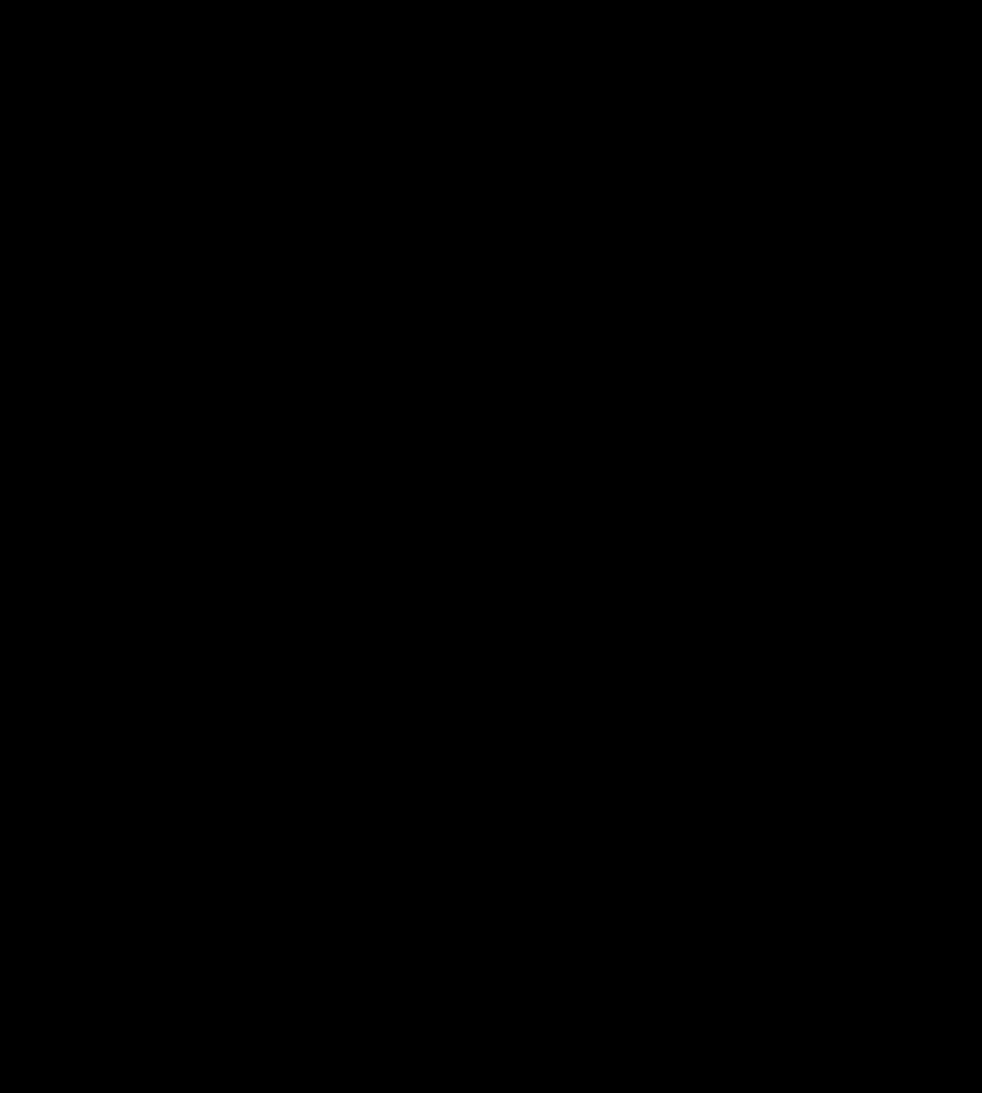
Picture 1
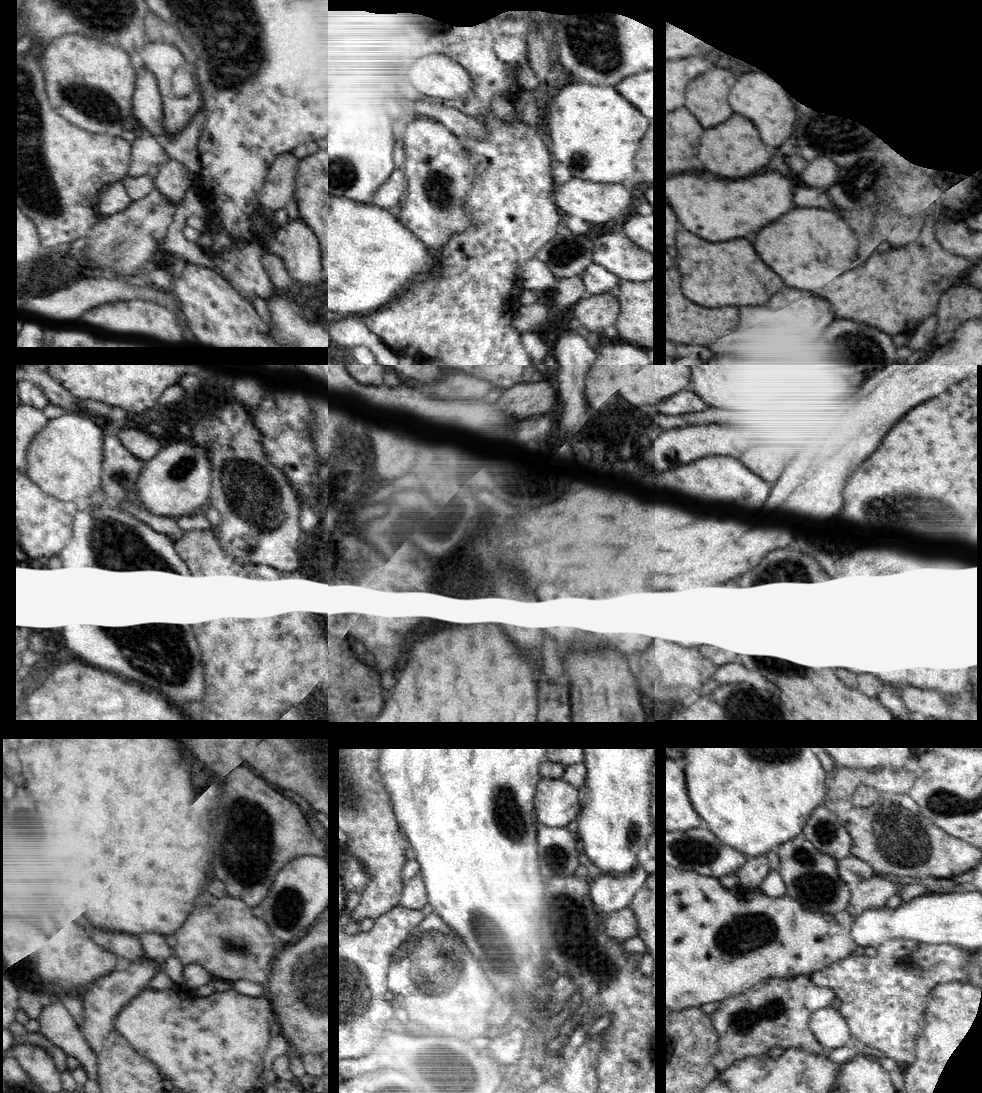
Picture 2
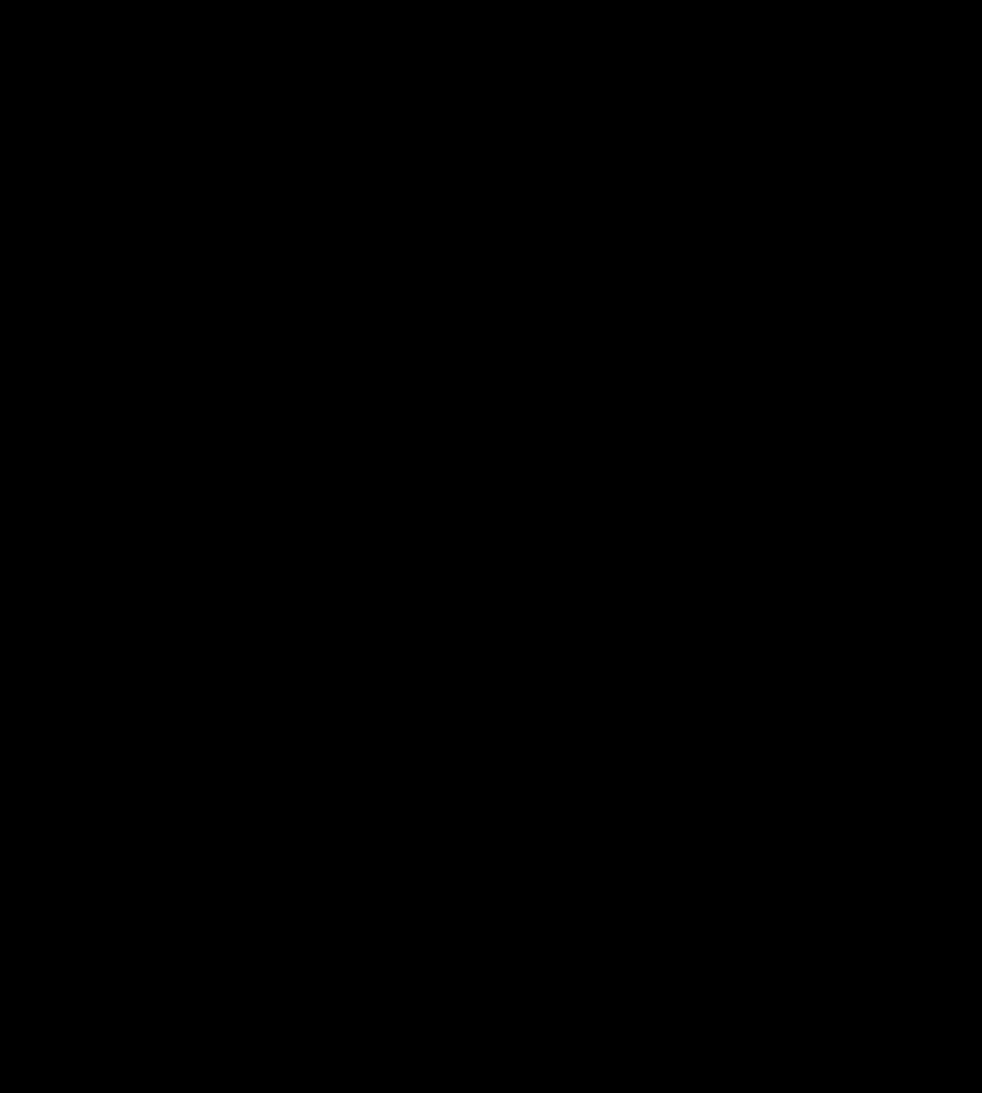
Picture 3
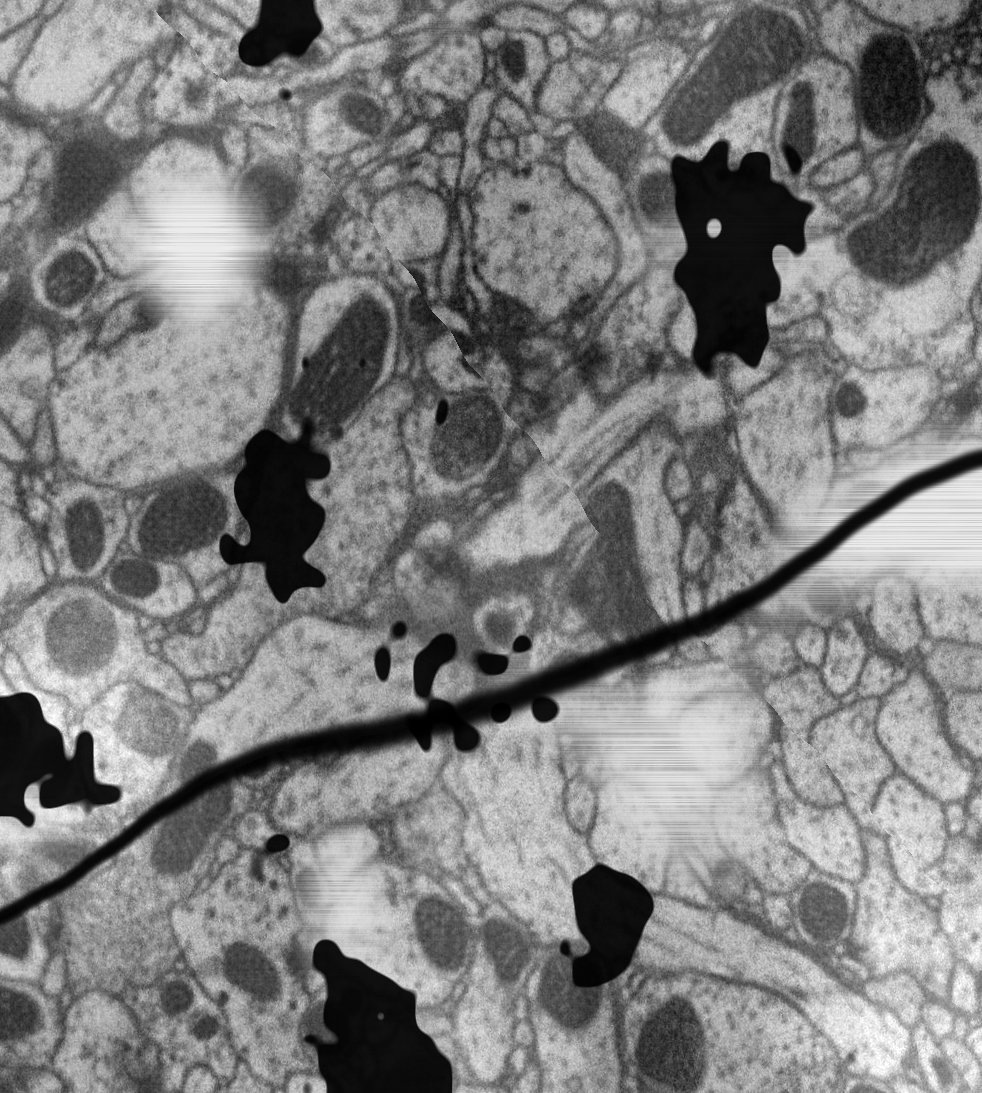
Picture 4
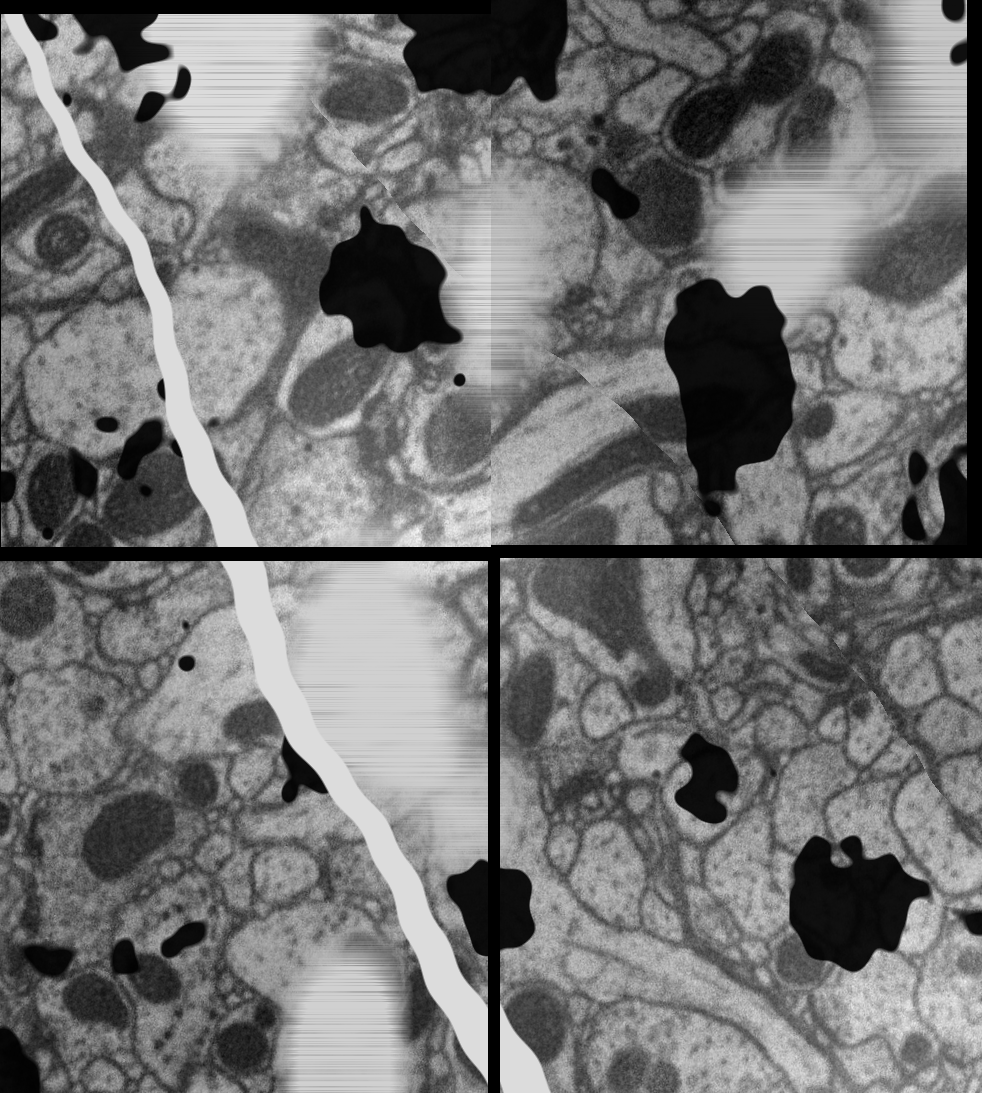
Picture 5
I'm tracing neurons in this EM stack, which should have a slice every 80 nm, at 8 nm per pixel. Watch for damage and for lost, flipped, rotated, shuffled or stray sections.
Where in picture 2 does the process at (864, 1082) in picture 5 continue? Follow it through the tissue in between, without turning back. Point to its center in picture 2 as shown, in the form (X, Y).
(957, 305)

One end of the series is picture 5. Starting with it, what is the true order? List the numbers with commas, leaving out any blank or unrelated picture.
5, 4, 2

